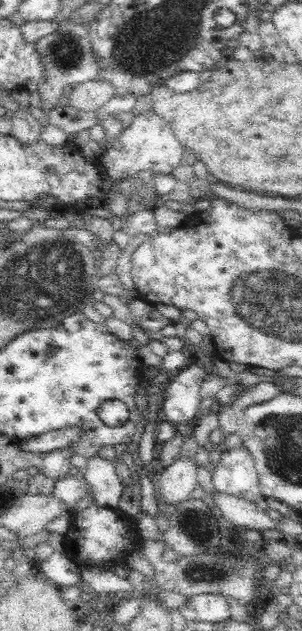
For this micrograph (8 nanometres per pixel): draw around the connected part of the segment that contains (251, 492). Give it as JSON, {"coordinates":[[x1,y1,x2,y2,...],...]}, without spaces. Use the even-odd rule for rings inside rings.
{"coordinates":[[245,447,223,451,211,473,214,489,252,502,263,498,254,465,253,455]]}

